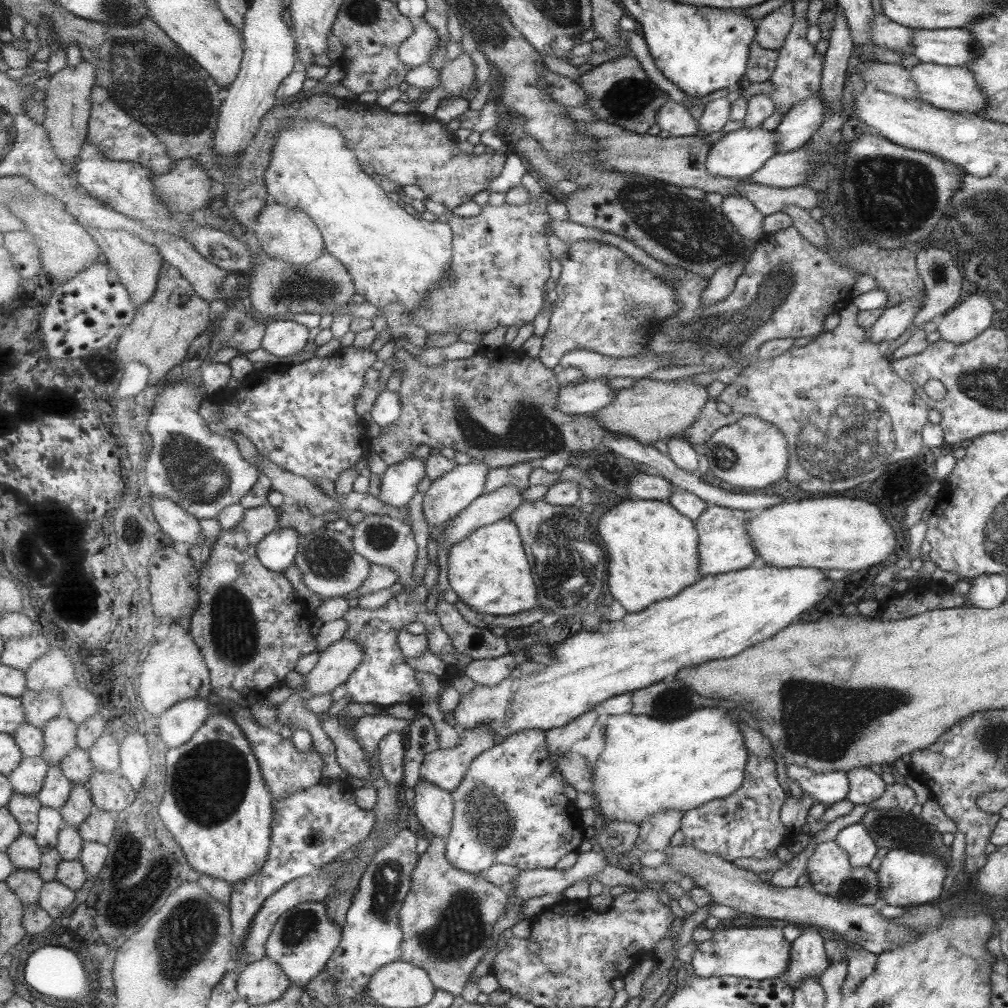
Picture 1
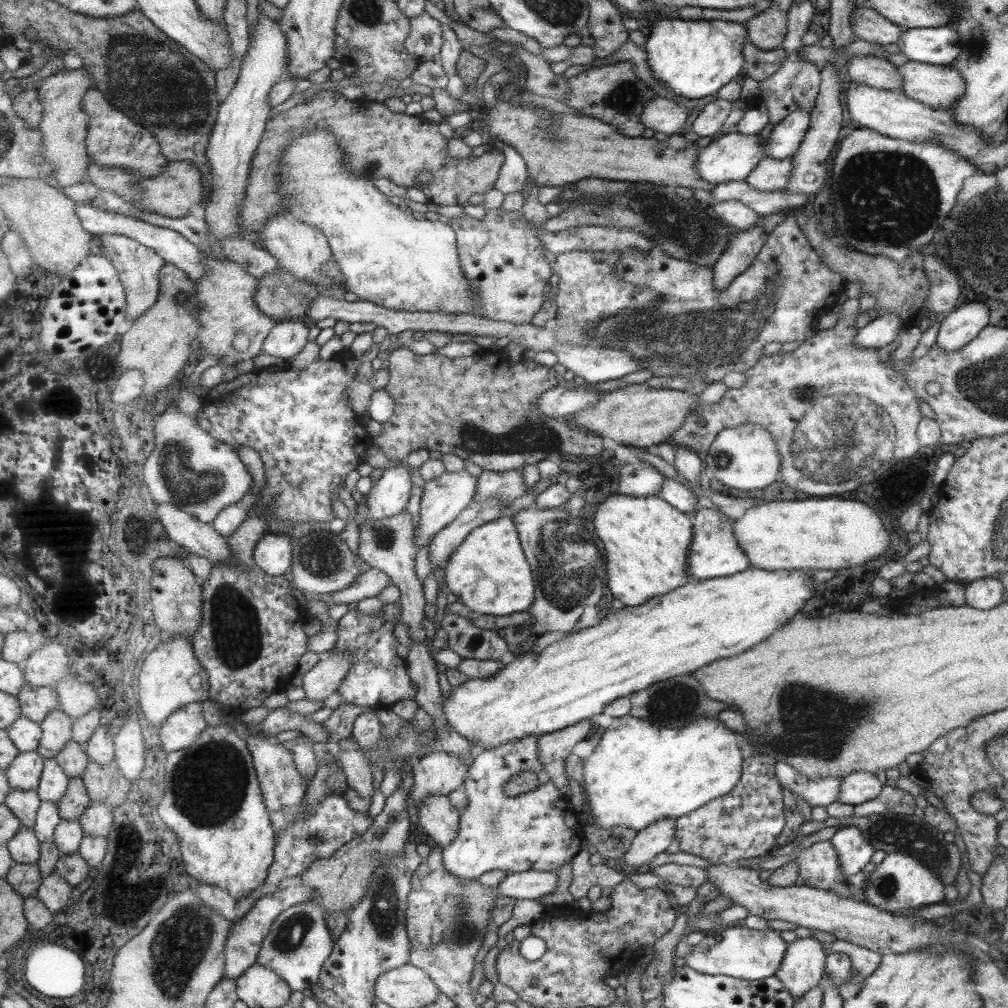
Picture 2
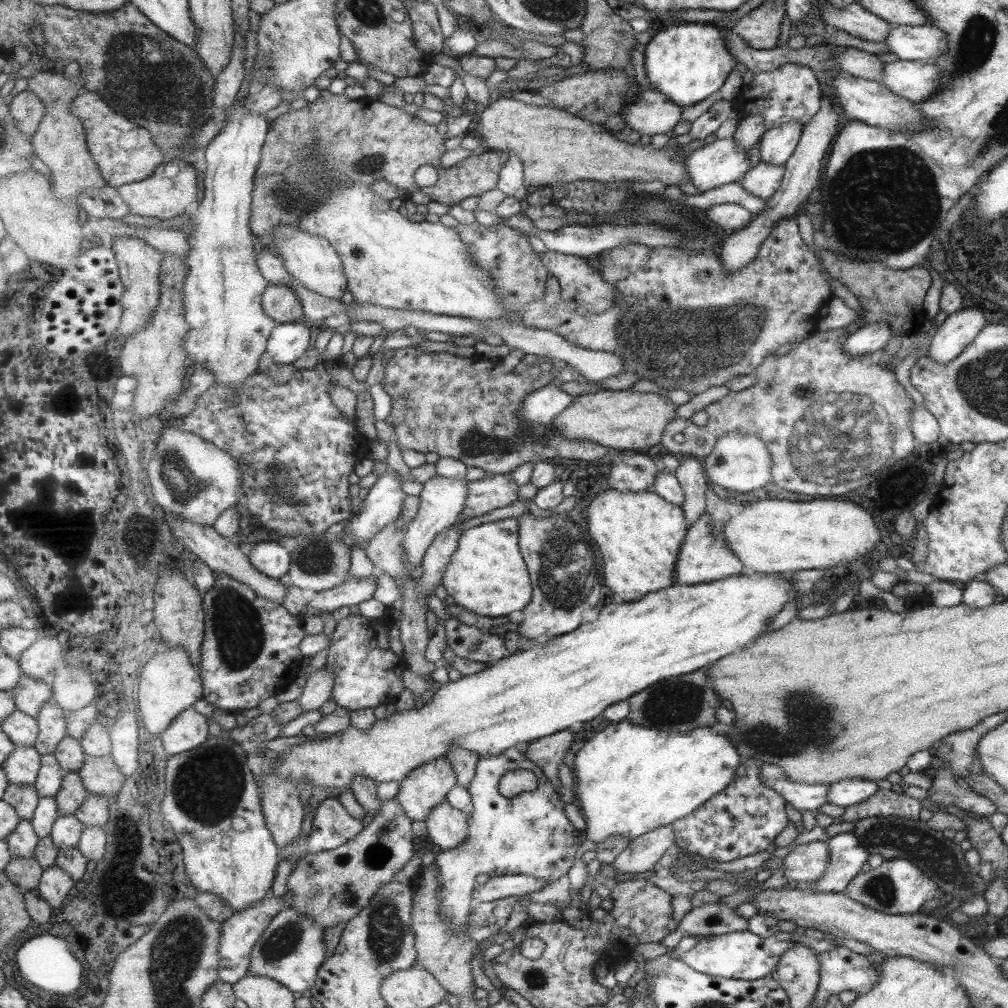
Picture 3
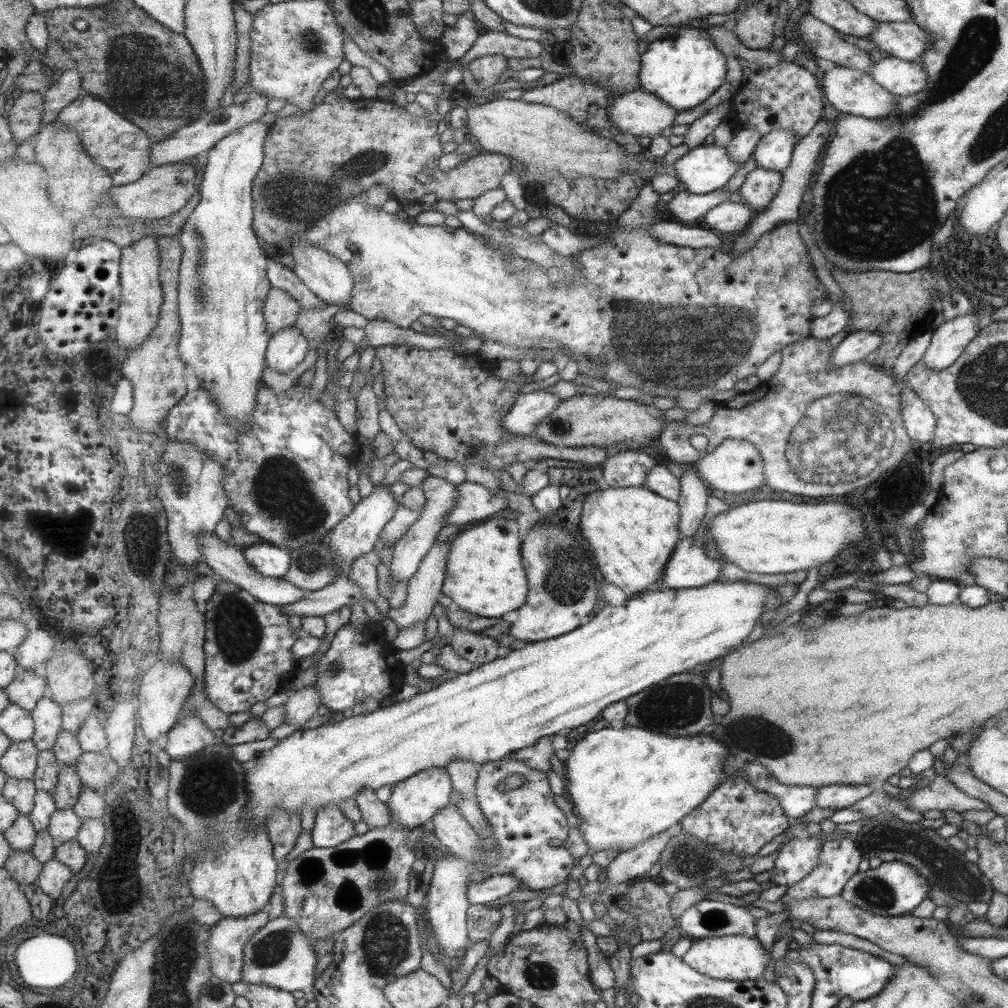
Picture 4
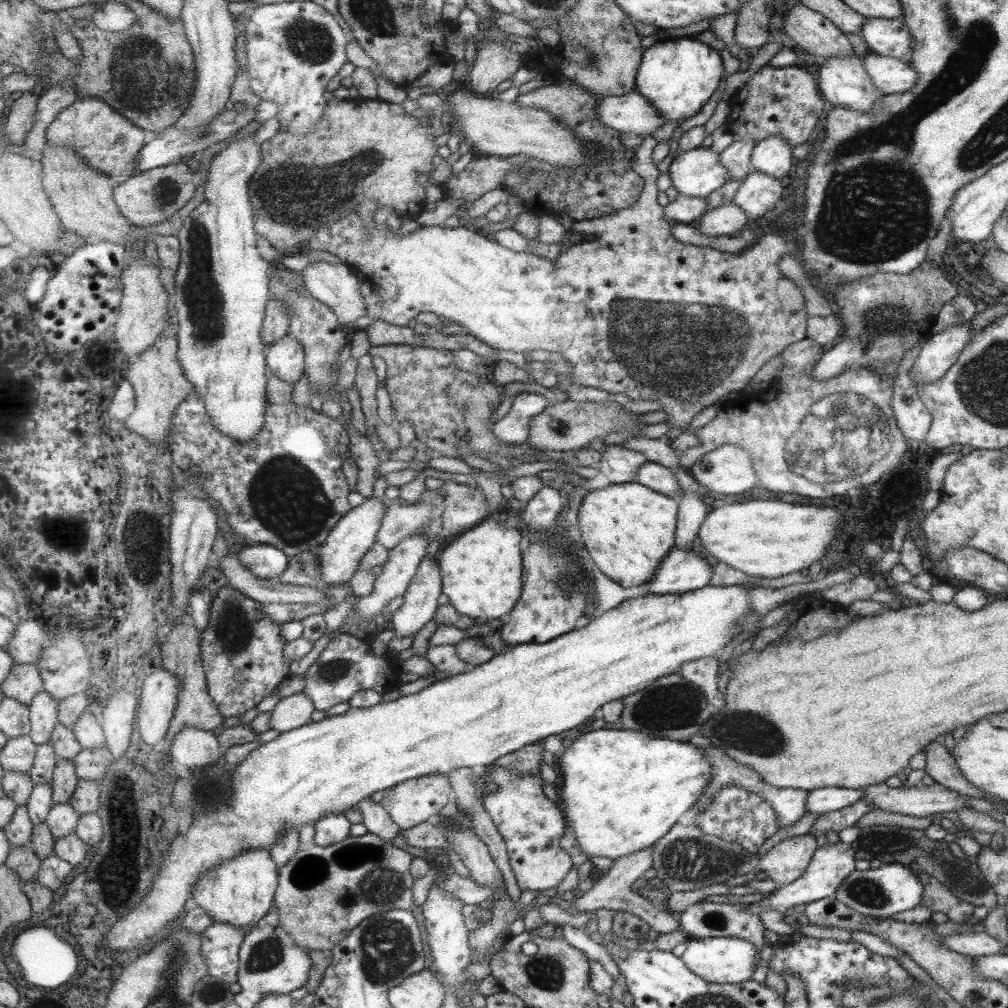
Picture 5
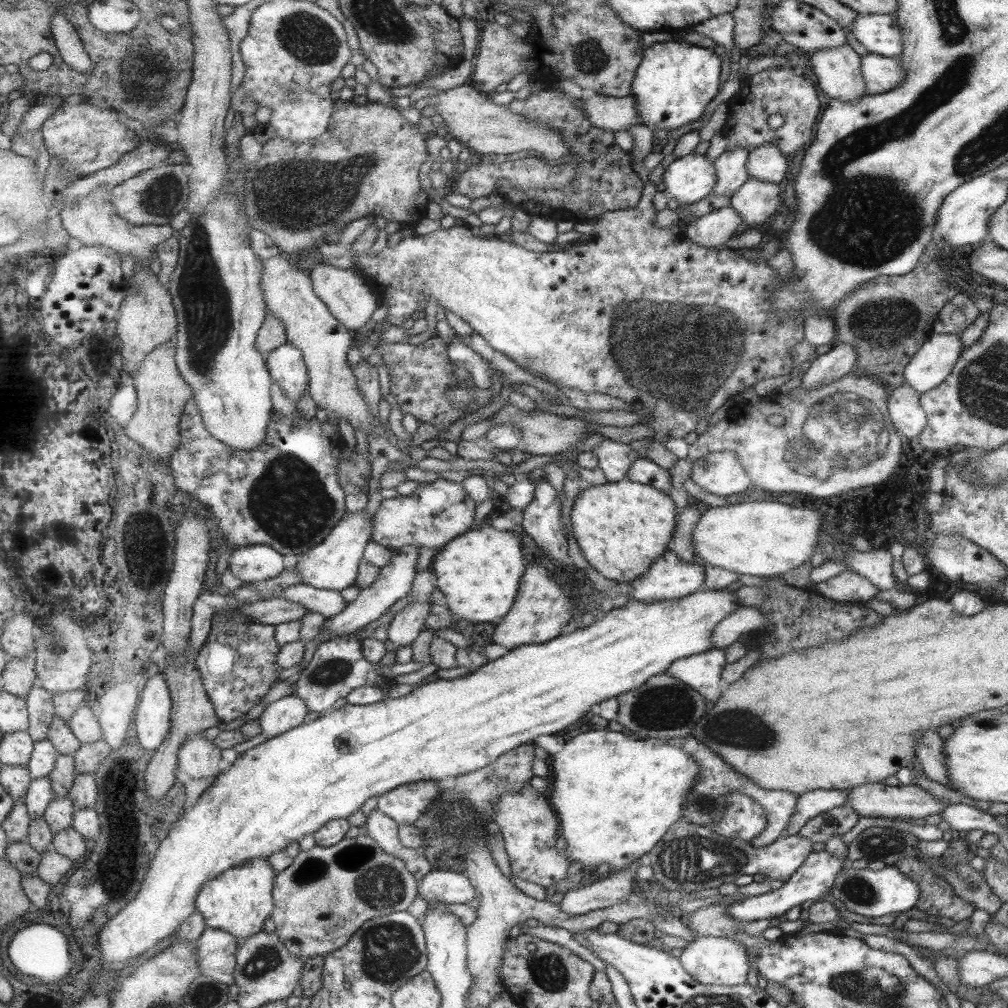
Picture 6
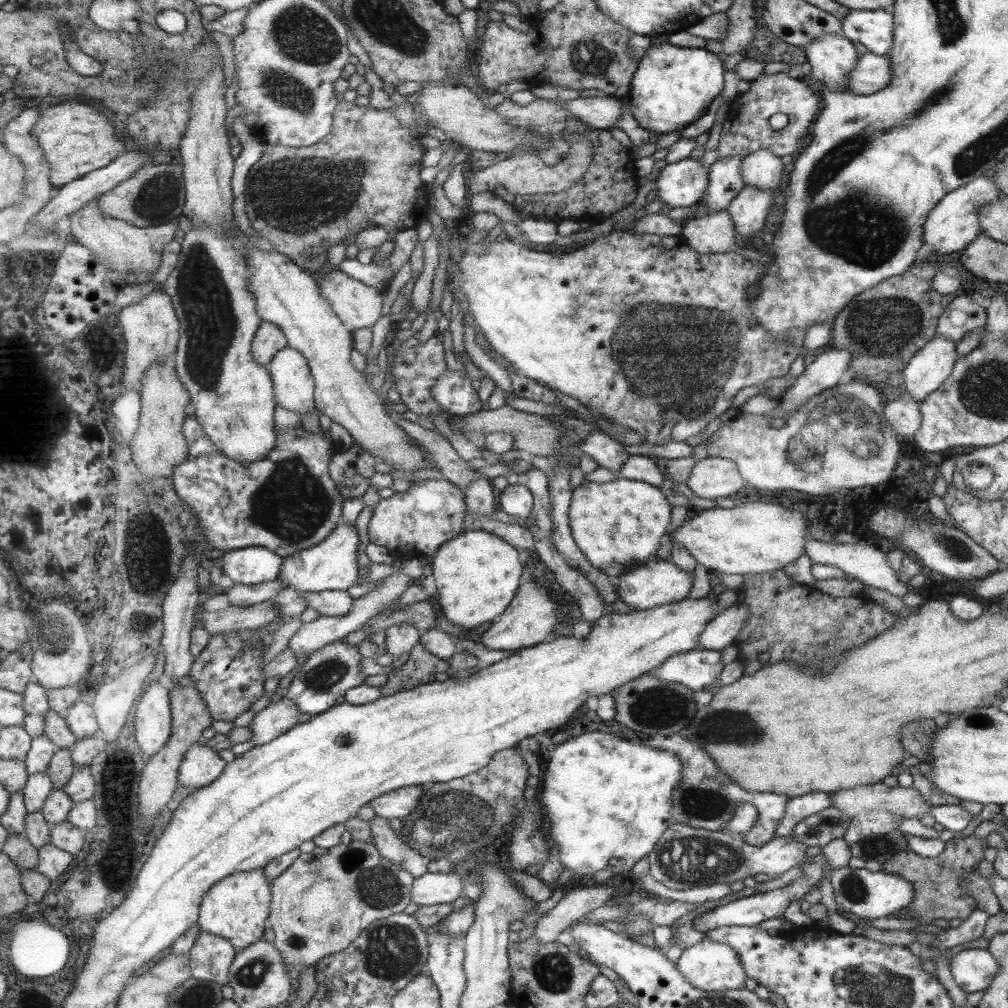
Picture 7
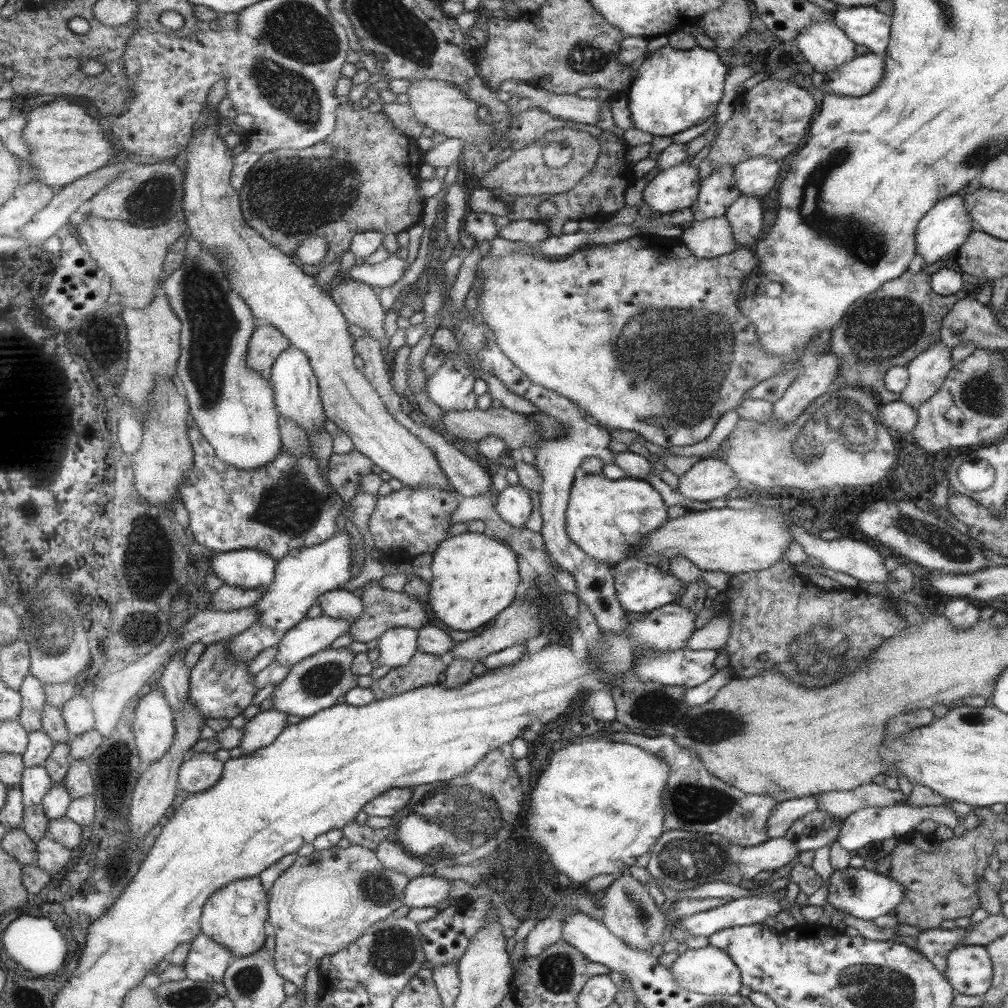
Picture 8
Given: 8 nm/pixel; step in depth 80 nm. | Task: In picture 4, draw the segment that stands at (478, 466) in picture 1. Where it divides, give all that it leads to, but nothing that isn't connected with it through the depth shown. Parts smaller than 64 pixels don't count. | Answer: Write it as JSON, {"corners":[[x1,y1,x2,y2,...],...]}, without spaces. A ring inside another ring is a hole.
{"corners":[[429,475,422,484,426,496,426,503,422,509,420,517,415,524,398,540,394,552,393,563,391,563,391,592,397,580,413,578,419,572,421,563,427,553,434,547,435,540,439,538,439,532,448,524,448,516,450,512,459,504,460,492,458,485,445,480,444,478]]}

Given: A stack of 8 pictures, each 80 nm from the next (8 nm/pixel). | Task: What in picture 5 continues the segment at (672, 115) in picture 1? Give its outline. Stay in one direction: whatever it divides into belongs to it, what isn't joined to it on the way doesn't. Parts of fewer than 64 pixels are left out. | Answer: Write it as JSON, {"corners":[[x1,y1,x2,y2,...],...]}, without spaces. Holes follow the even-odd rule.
{"corners":[[636,91,623,96,600,97,598,111,603,124,637,136,652,135,664,123,657,109]]}

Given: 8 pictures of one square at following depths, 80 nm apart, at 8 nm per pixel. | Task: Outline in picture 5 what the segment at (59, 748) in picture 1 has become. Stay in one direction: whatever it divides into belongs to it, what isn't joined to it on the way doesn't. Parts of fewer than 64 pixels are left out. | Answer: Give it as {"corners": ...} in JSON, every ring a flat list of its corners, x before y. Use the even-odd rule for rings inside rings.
{"corners":[[44,690,33,699,29,708,32,712,30,735,35,744,51,743,54,730,60,723,60,701]]}

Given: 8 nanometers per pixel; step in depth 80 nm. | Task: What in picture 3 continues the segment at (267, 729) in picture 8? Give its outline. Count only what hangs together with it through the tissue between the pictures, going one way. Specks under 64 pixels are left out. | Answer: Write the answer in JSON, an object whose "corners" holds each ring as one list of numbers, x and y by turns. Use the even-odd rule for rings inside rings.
{"corners":[[325,667,313,671,303,686,303,693,296,699,304,708,304,713,321,708,333,696,336,676]]}

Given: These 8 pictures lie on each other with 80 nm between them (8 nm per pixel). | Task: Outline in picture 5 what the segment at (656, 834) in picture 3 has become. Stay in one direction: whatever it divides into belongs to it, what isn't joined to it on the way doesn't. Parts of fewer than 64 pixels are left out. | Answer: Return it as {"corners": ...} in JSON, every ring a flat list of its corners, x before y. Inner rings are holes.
{"corners":[[649,847,643,851,634,852,631,855,621,857,614,861,611,870,607,871,602,878,596,880,593,887,585,892,585,894,576,892,574,895,567,896,572,910,577,913,586,911,595,913,599,909,607,909,615,912,626,911,637,918,641,918,643,922,648,924,648,928,656,930,659,934,667,934,667,932,678,930,678,922,675,915,653,907,631,890,631,886,637,882,637,878,641,878,643,872,652,867,652,852,653,847]]}

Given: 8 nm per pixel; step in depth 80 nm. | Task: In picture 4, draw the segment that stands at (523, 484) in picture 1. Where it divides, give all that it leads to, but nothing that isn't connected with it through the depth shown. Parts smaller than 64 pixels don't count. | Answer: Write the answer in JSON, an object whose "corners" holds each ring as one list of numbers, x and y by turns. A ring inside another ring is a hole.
{"corners":[[469,481,458,485,460,501,450,512,448,524,458,524,468,528,492,518,499,510,508,508,508,492,499,487,498,483,497,486,498,491]]}

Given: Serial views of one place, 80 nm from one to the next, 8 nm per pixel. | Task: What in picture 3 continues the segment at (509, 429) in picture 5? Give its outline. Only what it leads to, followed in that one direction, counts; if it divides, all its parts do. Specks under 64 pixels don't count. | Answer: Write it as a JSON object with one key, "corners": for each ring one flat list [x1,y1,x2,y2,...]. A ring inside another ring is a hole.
{"corners":[[558,389,539,390,526,397,524,410,519,413,519,420,529,426,549,426,575,401,576,396]]}

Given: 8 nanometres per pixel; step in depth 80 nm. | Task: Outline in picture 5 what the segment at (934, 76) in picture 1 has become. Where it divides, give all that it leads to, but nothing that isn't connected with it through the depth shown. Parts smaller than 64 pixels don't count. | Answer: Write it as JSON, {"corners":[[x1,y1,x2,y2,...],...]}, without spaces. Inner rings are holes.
{"corners":[[868,53,863,56,863,61,865,72,884,95,907,92,917,82,918,74,906,59]]}

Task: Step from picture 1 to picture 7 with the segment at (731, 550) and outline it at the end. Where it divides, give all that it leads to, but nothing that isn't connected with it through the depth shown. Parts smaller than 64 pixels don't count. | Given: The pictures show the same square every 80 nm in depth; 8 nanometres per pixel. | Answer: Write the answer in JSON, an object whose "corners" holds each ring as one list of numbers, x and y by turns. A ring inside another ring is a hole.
{"corners":[[654,558,629,570,616,582,619,586,618,594,627,604,630,604,633,609,645,610,685,599,691,590,693,577,693,573,680,570,670,560]]}

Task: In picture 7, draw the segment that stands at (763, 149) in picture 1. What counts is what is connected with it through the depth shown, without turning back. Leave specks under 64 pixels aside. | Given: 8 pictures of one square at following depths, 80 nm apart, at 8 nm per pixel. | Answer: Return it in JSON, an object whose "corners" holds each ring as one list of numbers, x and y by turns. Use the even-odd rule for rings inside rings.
{"corners":[[691,157,666,164,655,179,649,199,661,200,671,208,691,206,703,199,708,188,708,169]]}

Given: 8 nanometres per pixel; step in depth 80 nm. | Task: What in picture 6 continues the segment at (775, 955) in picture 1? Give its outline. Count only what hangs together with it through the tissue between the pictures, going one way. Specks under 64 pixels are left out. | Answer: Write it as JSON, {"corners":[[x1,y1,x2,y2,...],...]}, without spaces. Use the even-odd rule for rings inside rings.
{"corners":[[695,936,683,949,678,959,686,972,697,979,698,983,702,985,735,986,745,982,750,960,748,950,741,941,723,936]]}

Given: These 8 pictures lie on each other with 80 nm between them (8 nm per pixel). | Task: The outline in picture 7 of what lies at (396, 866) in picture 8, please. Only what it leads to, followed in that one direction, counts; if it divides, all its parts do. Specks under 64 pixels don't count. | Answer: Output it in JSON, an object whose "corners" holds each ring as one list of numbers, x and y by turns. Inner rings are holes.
{"corners":[[376,815,368,823,368,831,373,834,375,844,380,853,389,860,401,865,406,871,412,872,413,876,420,877,429,872,430,857,421,854,413,846,406,842,389,826,389,820]]}

